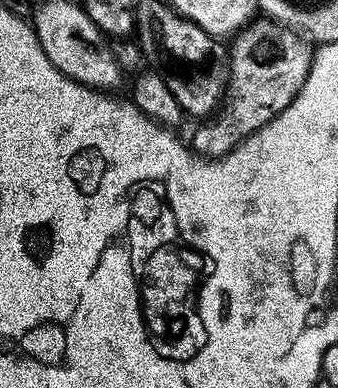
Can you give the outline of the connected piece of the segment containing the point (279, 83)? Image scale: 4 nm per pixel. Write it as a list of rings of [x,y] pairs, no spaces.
[[[268,19],[254,20],[234,36],[231,43],[224,109],[200,122],[203,124],[189,138],[192,152],[207,159],[227,155],[253,131],[259,131],[285,110],[300,92],[311,68],[312,46],[298,32],[282,31],[278,24]]]

